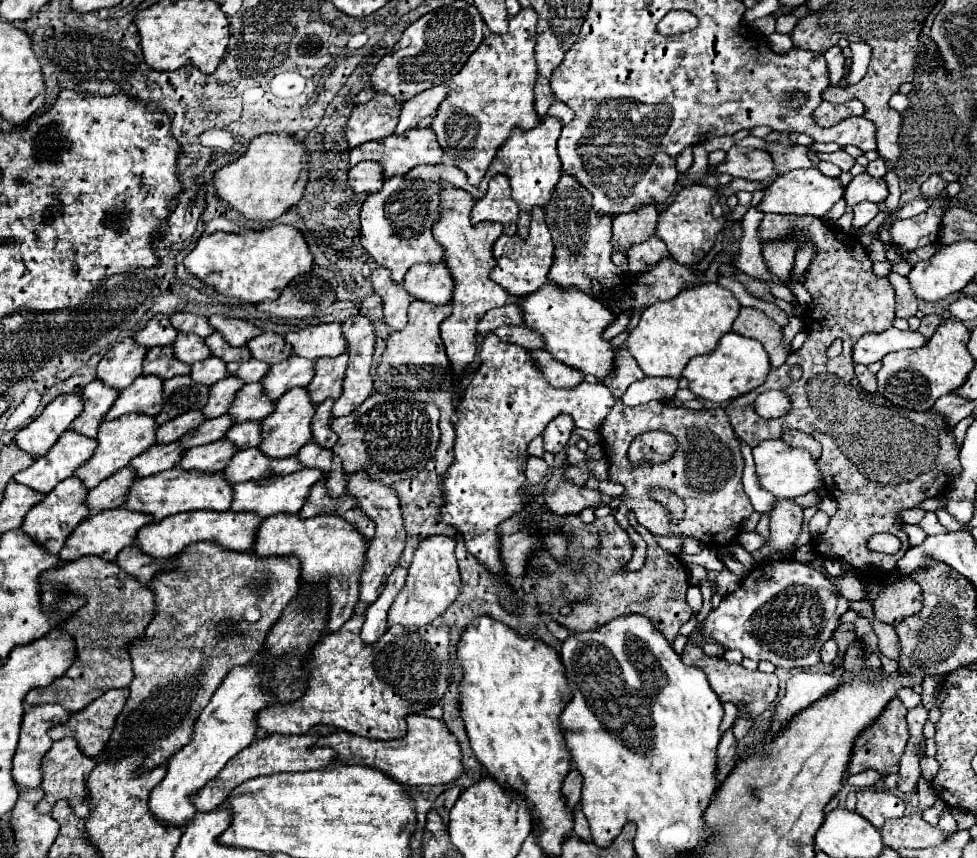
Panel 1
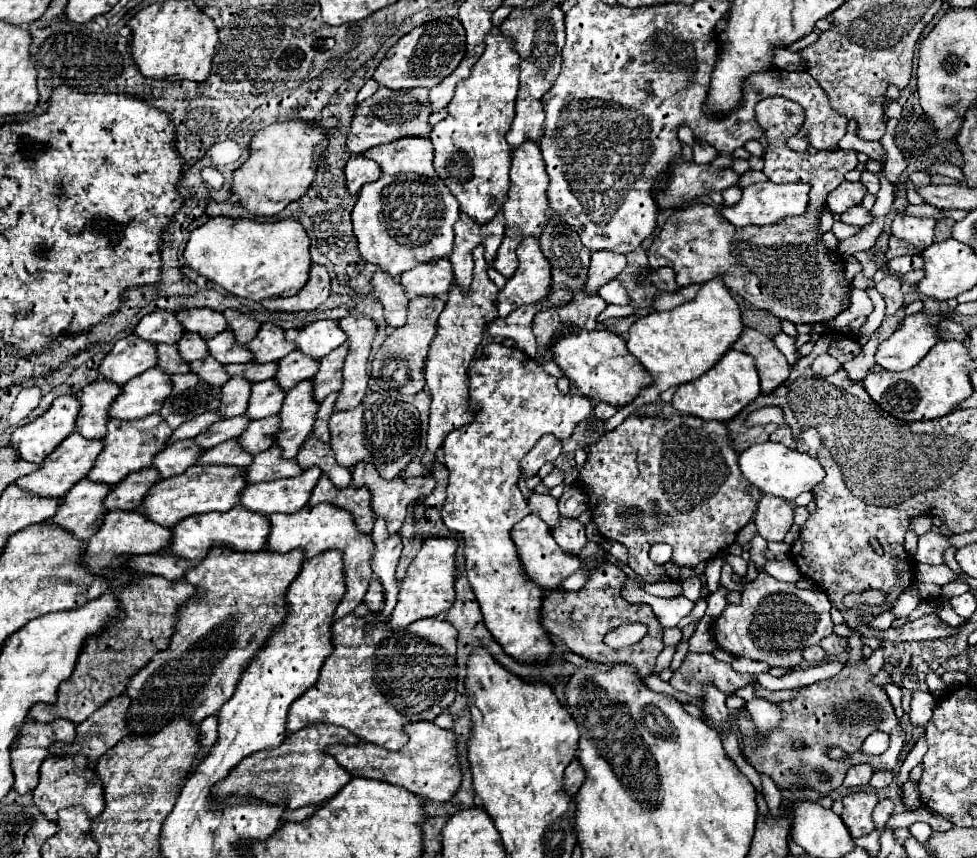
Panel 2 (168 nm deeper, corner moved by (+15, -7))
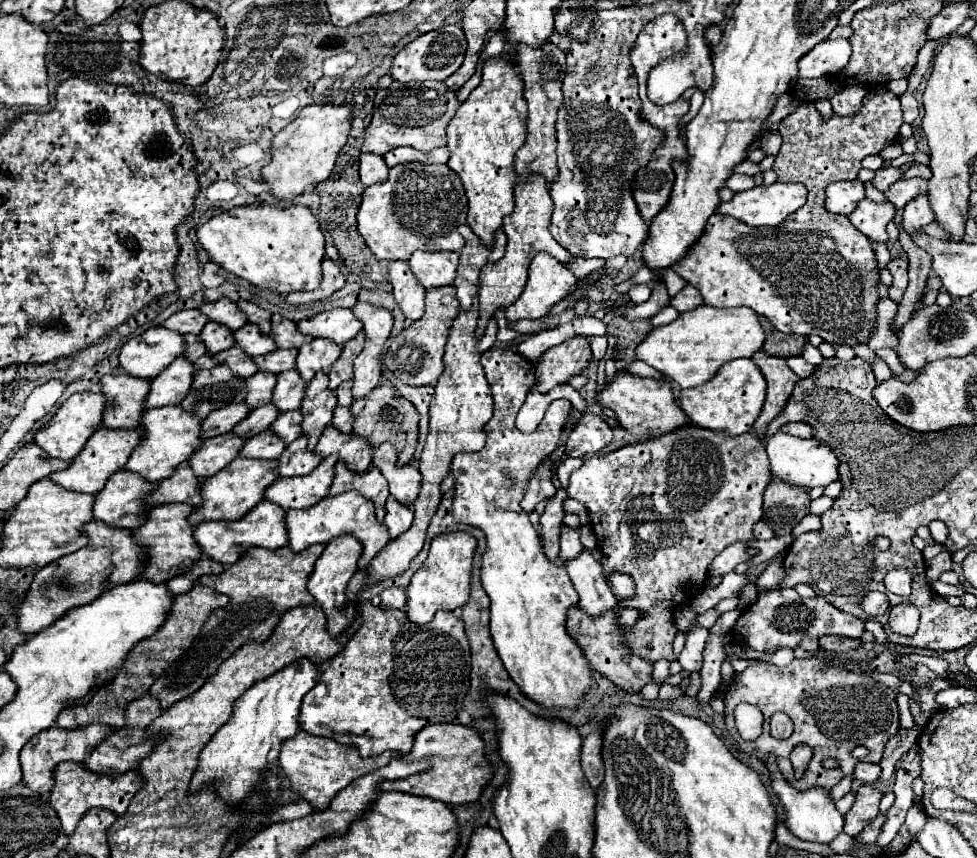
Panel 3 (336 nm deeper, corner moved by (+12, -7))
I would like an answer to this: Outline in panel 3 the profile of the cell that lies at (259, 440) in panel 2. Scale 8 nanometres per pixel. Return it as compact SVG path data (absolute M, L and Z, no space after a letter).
M284 412L280 414L272 424L270 424L270 430L282 440L282 442L292 442L296 440L298 436L302 436L302 430L300 430L300 412Z

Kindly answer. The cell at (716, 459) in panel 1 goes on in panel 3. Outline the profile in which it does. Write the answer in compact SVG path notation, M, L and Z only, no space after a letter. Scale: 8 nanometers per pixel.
M688 424L688 426L680 426L672 432L660 434L656 438L650 438L646 442L634 442L634 444L626 444L614 452L608 454L598 454L598 456L590 456L584 460L584 464L572 472L570 476L570 484L568 484L568 496L572 496L574 500L582 502L586 506L586 510L590 512L590 526L598 538L598 548L604 550L606 558L602 562L602 566L612 566L612 570L620 570L626 574L632 574L636 578L636 600L632 602L618 602L618 606L630 606L642 612L642 618L632 626L626 628L626 636L624 636L624 644L630 646L636 654L640 654L646 660L674 660L674 652L672 652L672 640L676 636L676 628L670 624L670 616L672 610L688 600L692 600L706 582L706 572L710 562L730 544L734 542L744 542L744 540L752 540L752 526L762 518L762 492L770 482L770 474L768 474L768 458L764 454L764 444L756 438L756 434L748 432L748 434L740 434L740 436L730 436L726 432L716 432L716 430L708 430L696 424Z

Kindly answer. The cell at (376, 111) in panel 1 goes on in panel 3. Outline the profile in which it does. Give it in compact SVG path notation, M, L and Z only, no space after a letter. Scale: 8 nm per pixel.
M392 82L386 90L378 90L372 108L372 120L364 130L362 152L386 154L398 146L412 146L430 152L436 146L446 146L446 126L458 110L456 92L448 90L444 82L410 82L408 86Z

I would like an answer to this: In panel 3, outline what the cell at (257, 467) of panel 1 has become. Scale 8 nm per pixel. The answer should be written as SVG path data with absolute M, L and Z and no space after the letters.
M300 436L292 444L286 446L282 456L278 458L278 478L286 476L304 476L312 472L322 460L316 454L306 450L306 438Z

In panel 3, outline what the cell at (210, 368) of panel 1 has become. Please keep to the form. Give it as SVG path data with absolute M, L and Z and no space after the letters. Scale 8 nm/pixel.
M232 346L228 350L222 350L218 354L214 354L214 360L218 364L228 366L238 378L248 378L252 374L256 374L256 364L252 362L250 356L244 354L244 350L240 350L238 346Z

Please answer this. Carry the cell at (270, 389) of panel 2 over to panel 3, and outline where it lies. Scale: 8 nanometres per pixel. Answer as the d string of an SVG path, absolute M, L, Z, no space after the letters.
M286 370L286 372L280 372L276 380L278 382L272 392L272 404L280 412L298 410L304 398L304 386L306 386L304 382L300 382L300 374L296 374L296 370Z

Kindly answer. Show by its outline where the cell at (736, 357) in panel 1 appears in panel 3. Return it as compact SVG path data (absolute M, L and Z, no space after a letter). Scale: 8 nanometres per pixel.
M736 358L726 362L710 382L704 382L696 388L686 388L680 392L680 408L692 420L692 424L724 430L732 436L752 430L754 420L758 418L766 398L766 380L760 368L750 358Z

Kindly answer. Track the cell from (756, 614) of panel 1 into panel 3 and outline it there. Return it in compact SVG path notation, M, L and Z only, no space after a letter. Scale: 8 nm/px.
M776 588L760 592L758 600L746 612L740 614L740 618L732 628L732 636L756 652L772 652L780 648L794 650L800 646L800 640L804 640L806 636L822 638L828 634L836 634L836 636L858 638L862 632L864 632L864 620L840 612L822 596L802 598L794 588Z

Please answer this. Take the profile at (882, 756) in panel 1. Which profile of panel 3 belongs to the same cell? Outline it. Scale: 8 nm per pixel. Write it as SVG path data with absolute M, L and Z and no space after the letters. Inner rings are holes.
M824 650L814 652L810 658L798 660L794 658L790 666L772 666L768 662L758 662L756 666L748 666L744 672L736 674L726 696L726 728L732 734L732 738L738 742L740 750L746 754L756 756L758 760L768 758L770 754L776 758L778 770L786 778L786 782L796 790L810 790L814 786L820 786L824 790L830 790L834 784L838 784L844 776L854 772L856 758L850 756L854 746L866 746L868 756L866 762L880 762L884 754L884 744L898 732L900 728L900 714L896 704L896 694L892 688L874 682L872 678L864 674L852 674L844 668L828 668L822 670L824 664L822 658ZM740 702L748 702L760 708L764 716L764 728L762 734L756 740L742 740L742 736L736 730L734 724L734 708ZM774 712L784 712L794 722L794 732L786 740L776 740L770 734L770 718ZM796 744L808 744L812 746L814 754L804 770L804 774L796 780L794 768L790 762L790 752ZM824 758L836 758L838 768L824 768Z

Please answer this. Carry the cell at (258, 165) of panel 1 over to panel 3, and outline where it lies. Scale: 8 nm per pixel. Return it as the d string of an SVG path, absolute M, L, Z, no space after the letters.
M310 104L302 108L298 118L282 128L272 138L272 160L262 168L262 180L268 184L276 200L294 200L304 190L324 182L338 158L340 148L346 144L350 132L350 108L346 104Z

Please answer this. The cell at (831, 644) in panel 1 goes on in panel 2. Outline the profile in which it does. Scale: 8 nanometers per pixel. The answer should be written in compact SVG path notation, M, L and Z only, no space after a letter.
M809 646L803 650L803 658L807 660L807 664L817 664L823 662L825 658L825 650L821 646Z

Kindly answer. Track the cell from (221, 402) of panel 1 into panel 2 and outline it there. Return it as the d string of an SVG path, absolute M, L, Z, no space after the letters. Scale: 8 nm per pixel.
M233 376L223 386L219 414L225 416L225 418L233 418L233 416L245 414L245 406L249 406L249 386L253 386L253 382L249 382L247 378Z

